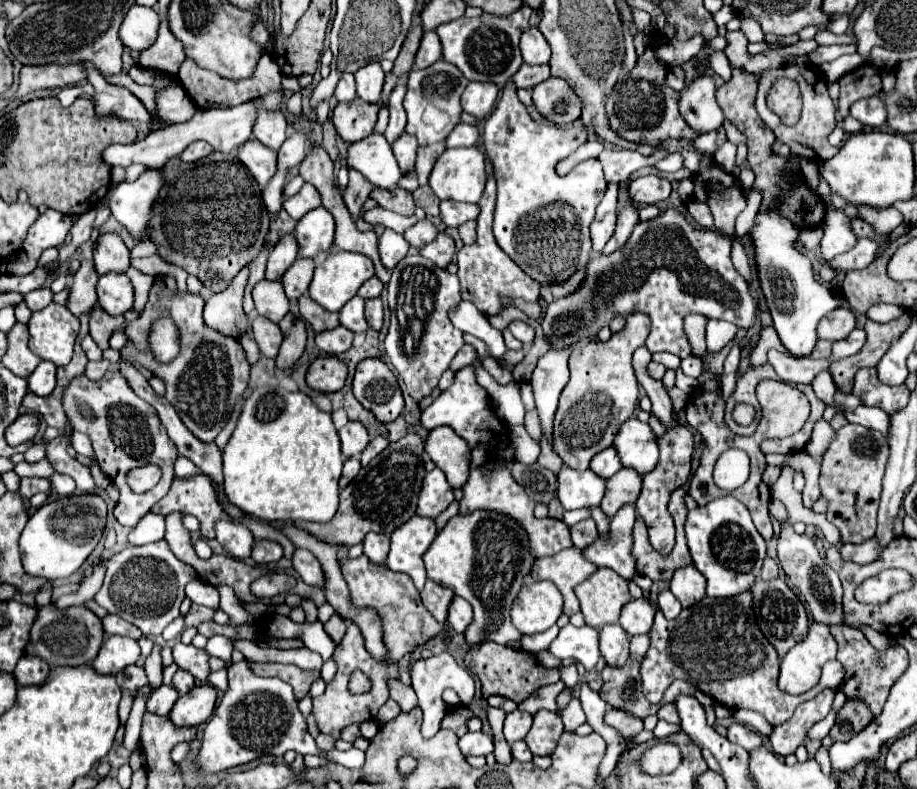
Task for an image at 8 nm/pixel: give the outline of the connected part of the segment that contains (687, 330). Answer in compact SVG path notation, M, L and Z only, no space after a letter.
M686 314L684 316L684 334L690 342L692 354L698 358L704 358L706 344L702 340L702 316L700 314Z

